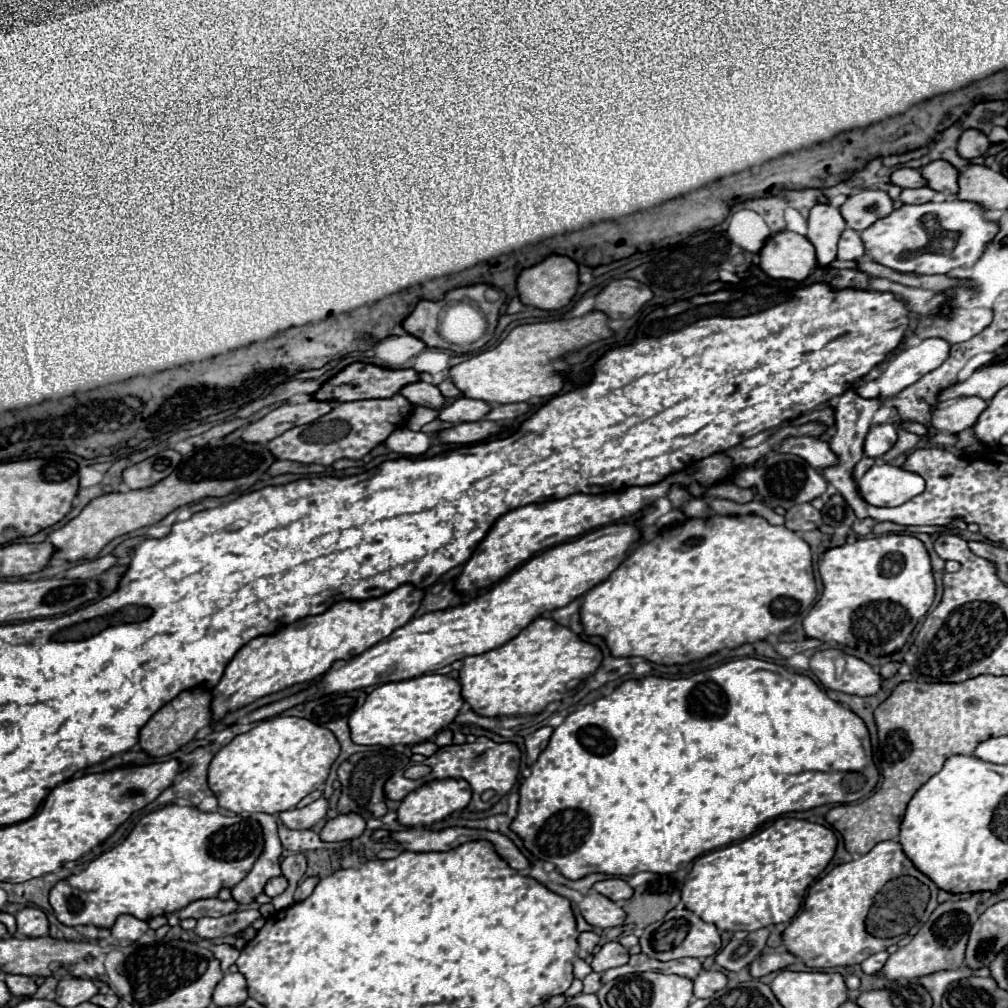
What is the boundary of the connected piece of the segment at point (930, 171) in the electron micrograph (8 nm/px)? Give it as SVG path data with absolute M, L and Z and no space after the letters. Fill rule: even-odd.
M932 161L920 169L922 177L926 179L928 187L942 193L958 193L958 181L956 181L956 169L948 161Z

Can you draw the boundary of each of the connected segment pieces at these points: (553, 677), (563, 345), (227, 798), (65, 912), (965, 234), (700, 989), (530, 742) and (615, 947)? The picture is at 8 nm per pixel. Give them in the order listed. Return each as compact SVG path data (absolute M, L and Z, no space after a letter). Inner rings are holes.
M540 617L506 645L464 659L460 669L462 697L484 717L532 715L540 713L552 701L548 695L566 689L566 683L572 679L592 675L600 663L602 651L596 645L582 641L554 619Z
M592 311L592 313L586 313L584 317L574 317L574 319L518 325L494 349L486 349L450 367L448 371L450 381L462 391L464 397L480 399L486 403L498 403L498 405L520 403L532 397L548 399L560 393L560 387L562 387L562 377L552 367L550 359L558 359L566 351L574 351L574 349L586 347L592 341L610 337L612 331L608 329L606 321L608 317L604 317L604 313Z
M274 717L274 719L260 721L258 727L234 737L232 743L222 747L214 755L214 759L208 767L208 785L214 791L214 795L218 797L220 807L226 811L280 813L280 811L294 809L300 799L304 799L308 793L316 791L326 781L330 767L336 761L338 753L340 753L340 743L330 729L320 727L302 717Z
M170 803L142 817L120 845L102 853L81 871L72 874L72 877L58 881L50 891L50 905L58 921L70 927L96 925L110 929L114 921L124 913L148 921L158 915L170 915L174 911L180 911L196 899L216 897L222 887L232 889L248 875L262 851L262 827L250 815L226 815L222 811L204 813L192 805Z
M944 201L902 205L890 215L874 221L860 233L866 249L866 257L872 261L902 271L902 273L948 273L956 267L972 267L988 241L996 235L996 223L982 217L984 209L970 201Z
M700 971L698 977L694 979L694 997L712 997L716 991L724 989L724 985L728 983L726 975L720 971Z
M540 727L538 731L534 731L526 737L526 753L532 761L536 761L538 755L546 749L550 735L552 735L552 727Z
M612 941L612 943L606 943L592 959L592 969L598 971L598 973L604 973L612 967L620 967L624 963L628 963L628 949L624 949L620 943Z

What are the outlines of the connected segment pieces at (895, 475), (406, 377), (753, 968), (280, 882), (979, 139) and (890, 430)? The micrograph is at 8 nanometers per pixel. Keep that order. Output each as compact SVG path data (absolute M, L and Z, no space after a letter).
M882 463L882 465L874 465L858 481L858 487L860 487L862 497L870 505L896 507L920 495L926 483L918 473L906 471L890 463Z
M352 363L338 371L334 377L322 383L322 387L314 393L318 401L358 401L358 399L388 399L396 395L404 385L418 381L418 373L414 369L382 369L368 363Z
M784 951L784 953L764 953L762 957L758 957L752 965L750 965L750 975L752 977L762 977L762 975L768 975L772 971L780 971L780 969L786 969L788 965L792 965L796 961L796 957L790 953L790 951Z
M274 877L272 881L268 881L264 893L268 897L278 897L278 895L282 895L286 891L286 887L288 887L288 881L284 877Z
M966 129L958 139L958 155L964 159L980 157L986 153L988 147L990 147L988 137L978 129Z
M882 423L882 425L872 425L866 443L864 443L864 455L868 457L880 457L886 453L892 445L896 443L896 427L892 423Z

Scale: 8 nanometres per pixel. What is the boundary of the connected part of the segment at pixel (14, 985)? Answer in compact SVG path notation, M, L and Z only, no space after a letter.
M6 975L6 985L8 985L10 993L16 997L32 997L38 989L34 979L24 977L24 975Z

